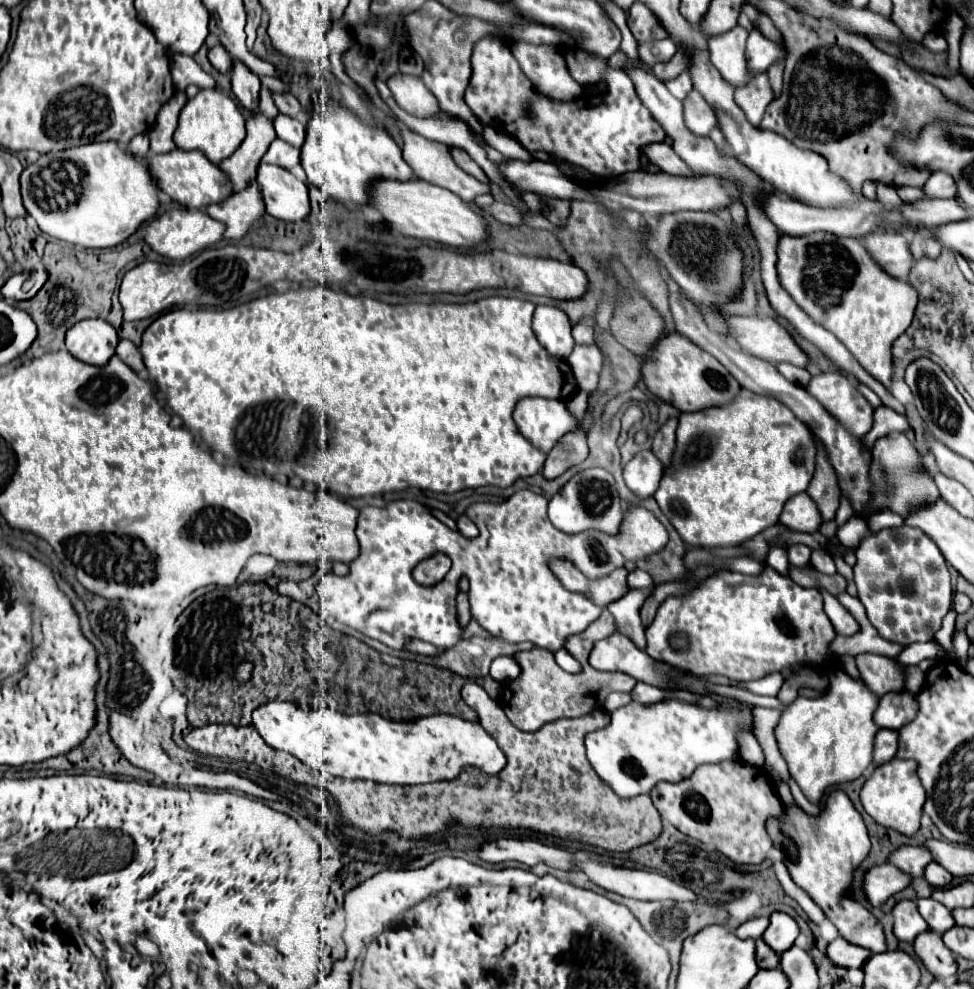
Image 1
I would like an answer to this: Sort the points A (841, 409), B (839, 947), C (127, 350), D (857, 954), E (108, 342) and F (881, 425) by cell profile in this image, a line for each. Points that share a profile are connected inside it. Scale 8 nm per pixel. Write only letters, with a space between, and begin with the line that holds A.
A
B D
C
E
F

